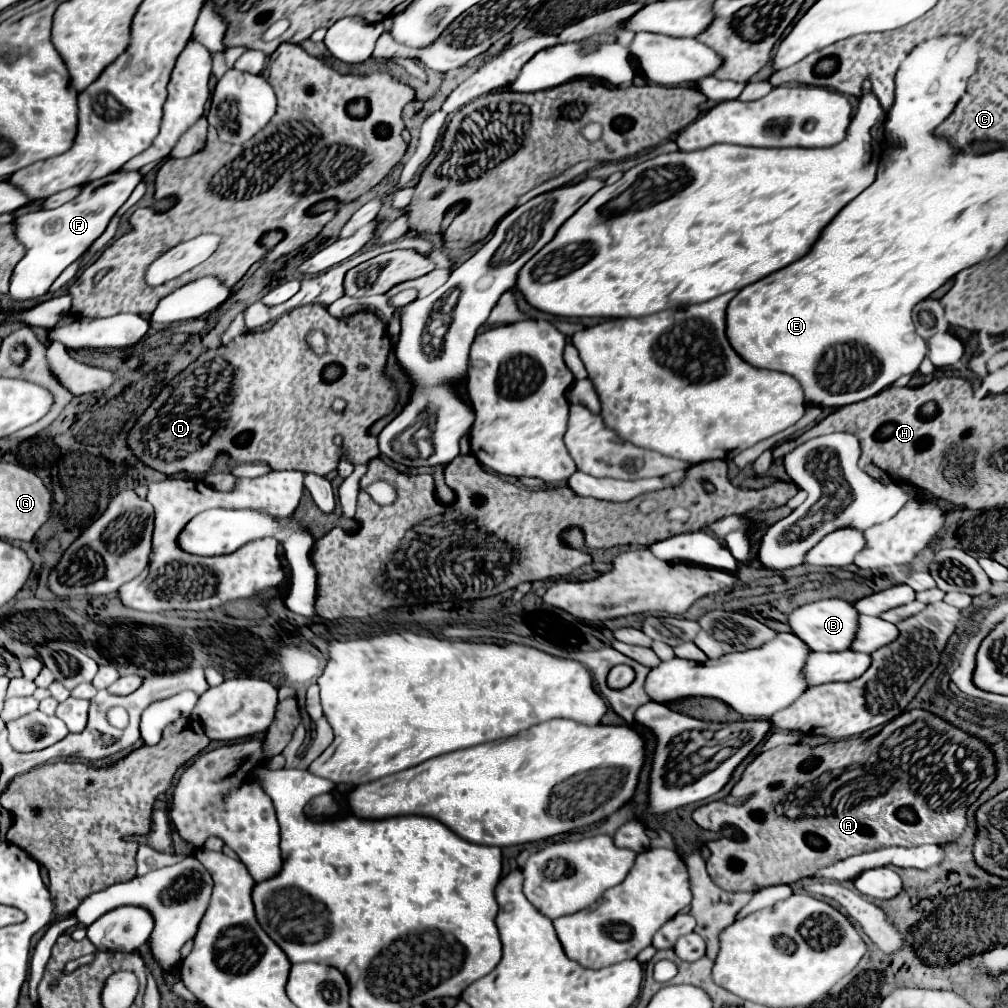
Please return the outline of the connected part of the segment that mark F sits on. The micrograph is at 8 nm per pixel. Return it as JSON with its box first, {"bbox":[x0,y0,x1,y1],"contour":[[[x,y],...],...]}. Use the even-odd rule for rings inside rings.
{"bbox":[16,172,140,272],"contour":[[[138,172],[116,174],[110,184],[102,184],[94,190],[88,184],[84,184],[78,198],[74,198],[72,202],[68,202],[60,208],[38,210],[38,212],[30,212],[26,216],[16,218],[16,236],[26,246],[26,250],[34,250],[34,254],[52,250],[54,246],[60,248],[60,258],[56,258],[56,260],[58,260],[58,268],[62,272],[70,264],[68,258],[82,256],[82,252],[86,252],[92,246],[92,242],[106,230],[110,218],[128,200],[128,196],[136,188],[136,184],[140,184]]]}

